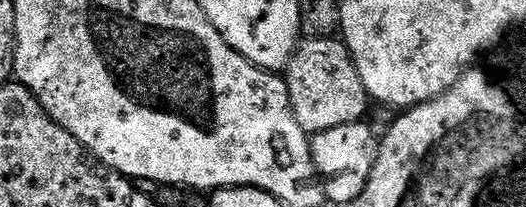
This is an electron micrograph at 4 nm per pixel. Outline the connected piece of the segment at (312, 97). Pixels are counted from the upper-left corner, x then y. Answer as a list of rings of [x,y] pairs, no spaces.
[[[306,37],[299,40],[297,49],[284,70],[284,80],[290,92],[294,113],[307,134],[313,135],[328,127],[340,127],[365,118],[368,94],[360,71],[348,51],[346,42],[333,37]]]

